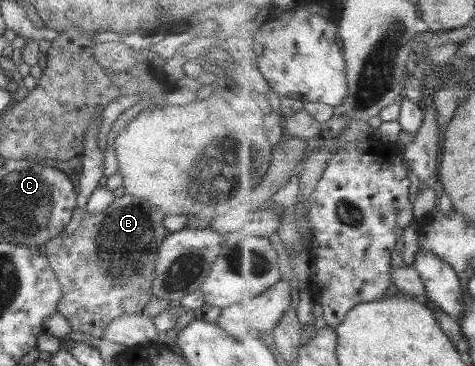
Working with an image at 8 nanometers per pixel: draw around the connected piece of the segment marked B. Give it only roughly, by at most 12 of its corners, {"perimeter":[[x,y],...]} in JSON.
{"perimeter":[[76,207],[41,250],[55,311],[99,338],[142,312],[163,212]]}

